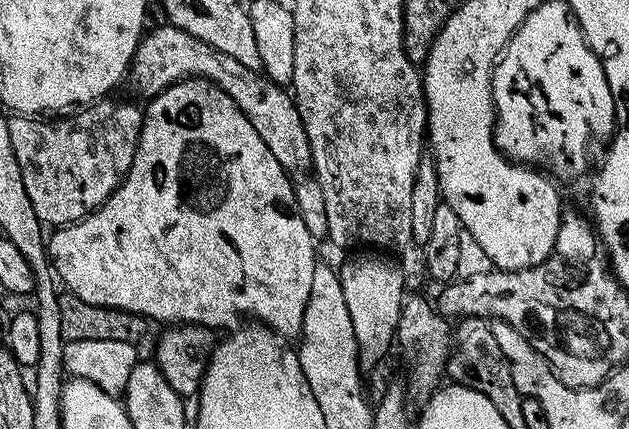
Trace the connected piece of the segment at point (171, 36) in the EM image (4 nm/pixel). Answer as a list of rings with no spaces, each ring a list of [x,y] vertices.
[[[164,23],[155,31],[150,30],[142,39],[136,57],[131,64],[125,87],[144,101],[150,101],[172,86],[194,76],[218,76],[221,67],[216,54],[208,45],[200,44],[197,38],[182,32],[176,25]]]

